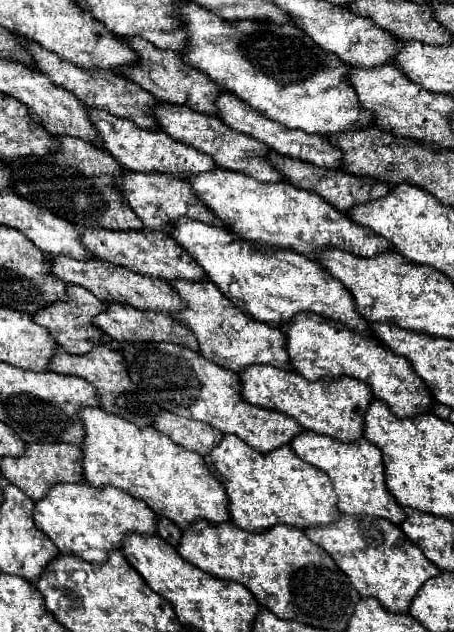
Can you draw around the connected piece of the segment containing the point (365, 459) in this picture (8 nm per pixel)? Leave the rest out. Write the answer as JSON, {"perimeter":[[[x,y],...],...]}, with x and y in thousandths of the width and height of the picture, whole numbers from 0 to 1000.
{"perimeter":[[[663,682],[641,698],[641,710],[676,733],[694,736],[698,742],[711,742],[738,771],[738,780],[747,786],[742,805],[756,815],[826,815],[857,821],[866,831],[879,831],[888,815],[888,805],[874,799],[874,793],[857,783],[848,771],[848,752],[844,752],[844,729],[839,714],[830,704],[813,701],[808,695],[756,701],[742,695],[729,695],[720,688],[698,688],[685,682]]]}

